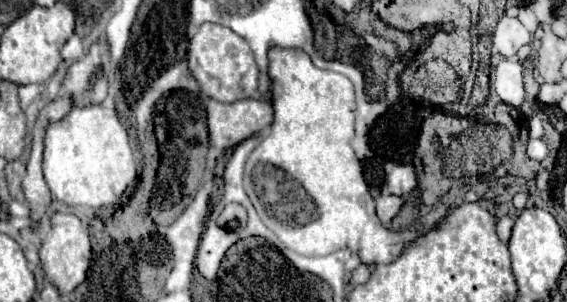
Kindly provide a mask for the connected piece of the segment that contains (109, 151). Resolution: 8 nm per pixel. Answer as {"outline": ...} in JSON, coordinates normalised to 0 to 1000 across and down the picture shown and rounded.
{"outline":[[[131,351],[116,391],[88,411],[81,424],[78,450],[78,589],[92,636],[92,649],[102,669],[113,669],[116,682],[159,682],[159,689],[180,689],[205,675],[215,636],[240,603],[240,536],[236,510],[226,470],[222,424],[212,411],[205,371],[173,351]]]}

